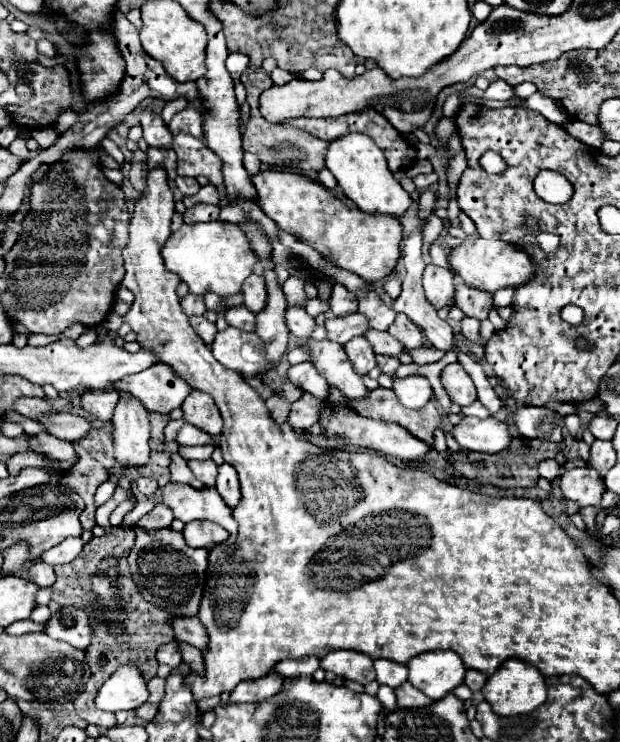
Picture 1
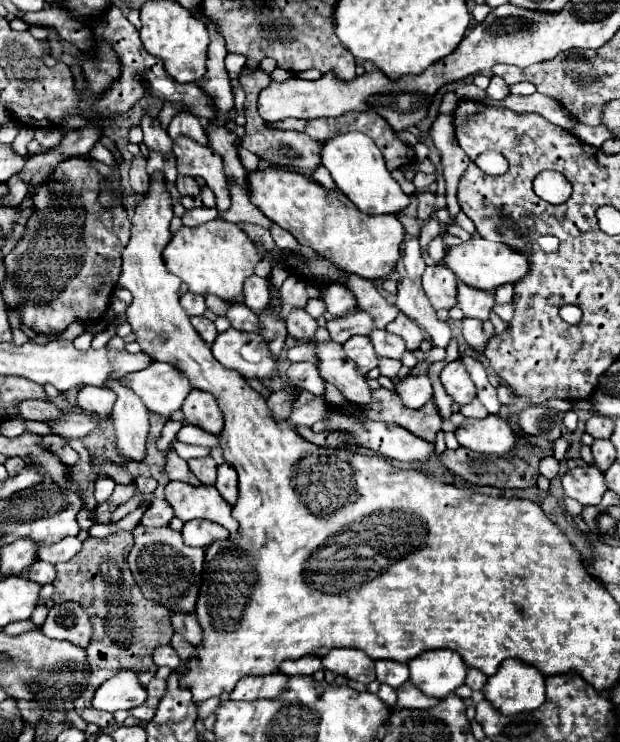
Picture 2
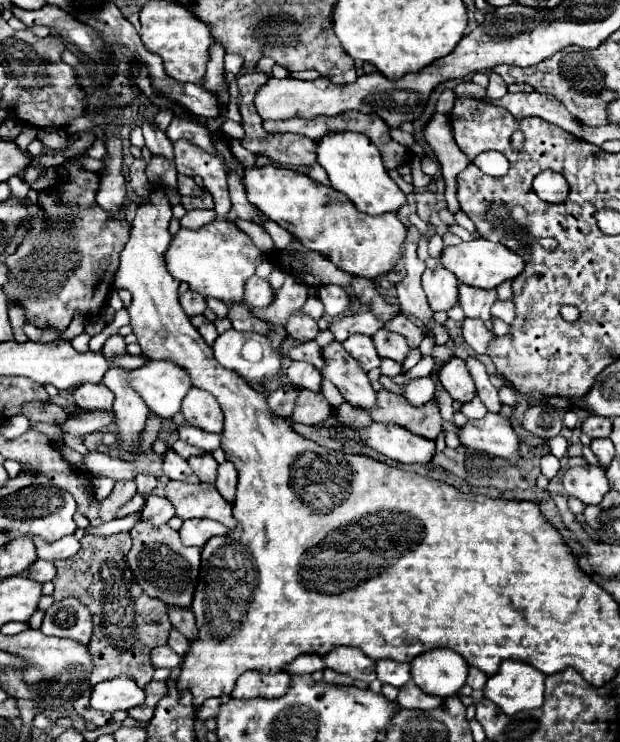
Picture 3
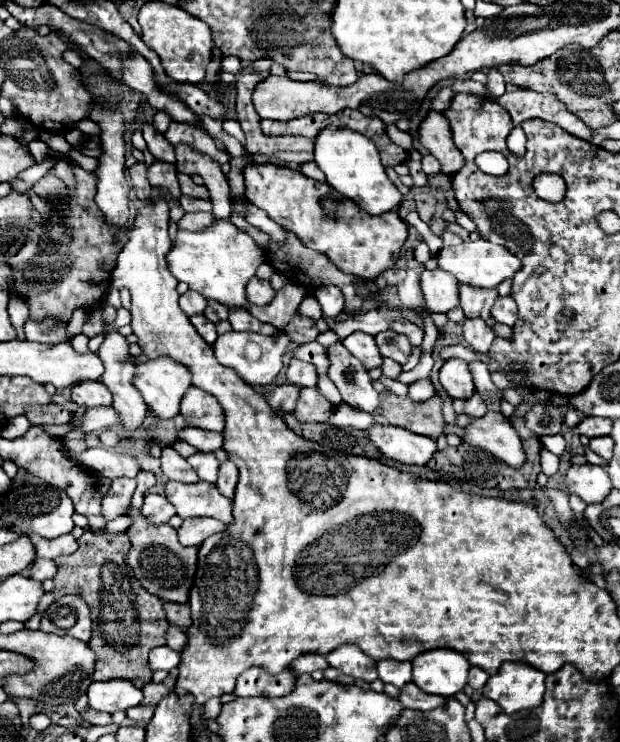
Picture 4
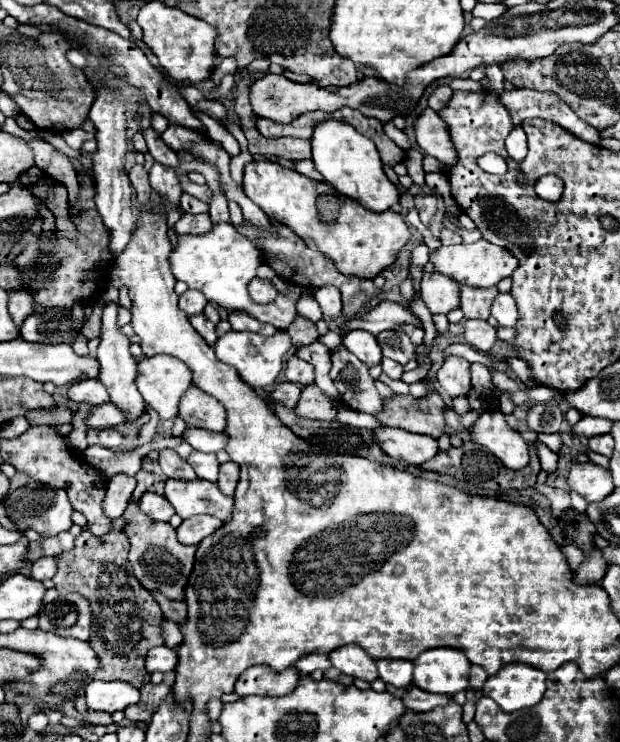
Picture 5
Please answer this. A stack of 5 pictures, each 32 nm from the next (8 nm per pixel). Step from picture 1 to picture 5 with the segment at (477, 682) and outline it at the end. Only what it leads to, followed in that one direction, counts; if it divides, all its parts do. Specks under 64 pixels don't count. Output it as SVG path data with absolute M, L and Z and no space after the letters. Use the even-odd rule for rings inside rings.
M472 666L472 670L470 670L470 686L472 686L472 688L480 690L482 684L486 682L486 678L488 678L488 674L486 674L484 668L480 668L480 666Z

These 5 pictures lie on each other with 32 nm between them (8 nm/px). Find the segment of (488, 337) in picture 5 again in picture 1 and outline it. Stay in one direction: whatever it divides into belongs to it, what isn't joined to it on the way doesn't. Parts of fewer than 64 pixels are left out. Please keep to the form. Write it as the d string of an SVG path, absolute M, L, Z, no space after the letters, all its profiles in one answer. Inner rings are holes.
M464 318L464 320L462 320L462 334L464 334L464 338L468 338L470 342L478 342L478 340L480 340L480 320Z

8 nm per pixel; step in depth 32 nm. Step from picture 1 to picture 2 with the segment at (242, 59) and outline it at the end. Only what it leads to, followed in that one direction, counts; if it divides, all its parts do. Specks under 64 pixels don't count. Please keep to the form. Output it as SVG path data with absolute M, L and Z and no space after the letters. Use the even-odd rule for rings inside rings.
M228 54L226 56L226 70L230 74L240 74L240 70L244 68L244 62L246 62L246 58L240 54Z

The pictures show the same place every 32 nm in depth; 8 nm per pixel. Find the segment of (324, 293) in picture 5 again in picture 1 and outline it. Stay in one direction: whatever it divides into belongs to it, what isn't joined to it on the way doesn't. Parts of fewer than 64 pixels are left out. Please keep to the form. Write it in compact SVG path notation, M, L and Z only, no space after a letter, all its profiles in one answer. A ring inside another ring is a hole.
M334 284L332 286L332 294L328 298L328 306L330 306L330 312L334 316L342 316L342 314L356 312L358 310L358 300L342 284Z

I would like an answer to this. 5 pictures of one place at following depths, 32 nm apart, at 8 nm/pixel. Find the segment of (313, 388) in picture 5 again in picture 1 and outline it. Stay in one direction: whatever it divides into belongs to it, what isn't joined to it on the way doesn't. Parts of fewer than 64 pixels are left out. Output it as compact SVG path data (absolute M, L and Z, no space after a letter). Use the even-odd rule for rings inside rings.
M304 392L300 396L300 400L292 402L288 424L294 430L308 430L308 428L312 428L320 420L320 408L322 408L322 404L324 402L316 400L316 396Z

